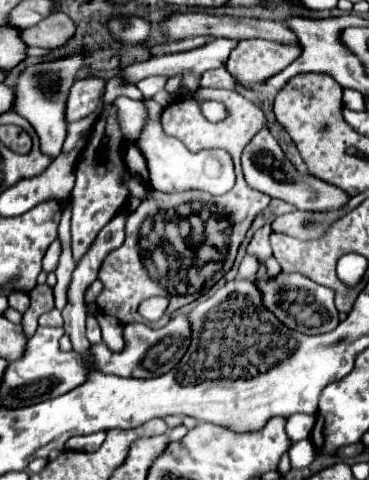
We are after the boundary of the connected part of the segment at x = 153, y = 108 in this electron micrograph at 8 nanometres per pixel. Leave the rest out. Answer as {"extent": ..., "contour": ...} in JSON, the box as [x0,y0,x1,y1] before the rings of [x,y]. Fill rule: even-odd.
{"extent":[136,100,234,196],"contour":[[[142,100],[148,112],[148,118],[142,126],[142,132],[136,140],[136,146],[140,150],[140,154],[146,160],[146,168],[148,168],[148,176],[150,176],[150,184],[156,190],[162,192],[174,192],[174,190],[206,190],[214,196],[228,192],[234,186],[234,166],[232,160],[228,156],[228,152],[224,150],[204,150],[198,154],[192,154],[186,150],[186,146],[164,134],[162,124],[160,124],[160,114],[162,114],[162,106],[154,100]]]}

